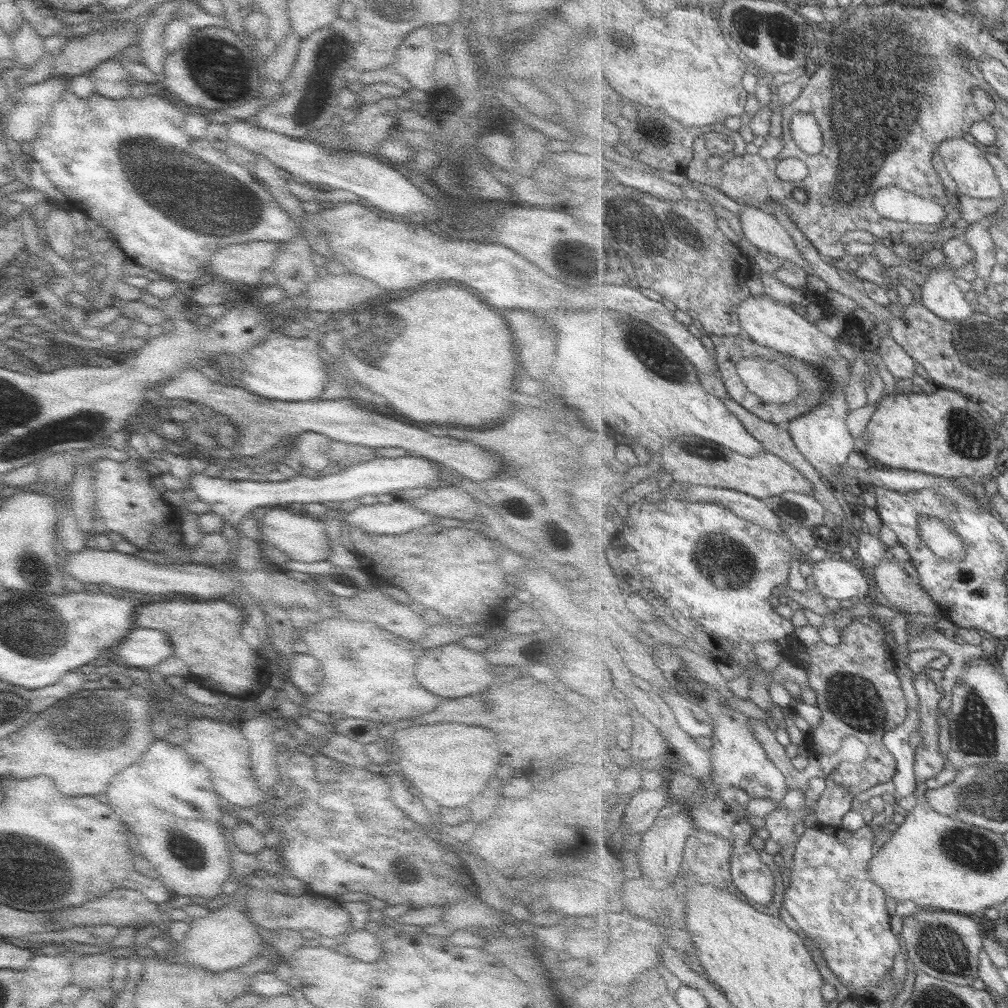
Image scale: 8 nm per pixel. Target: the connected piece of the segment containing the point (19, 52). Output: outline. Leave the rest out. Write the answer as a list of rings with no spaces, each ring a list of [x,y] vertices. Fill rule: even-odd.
[[[28,21],[22,23],[22,27],[13,39],[13,47],[16,53],[16,60],[22,68],[28,70],[40,62],[42,56],[48,52],[45,49],[45,40],[38,34]]]

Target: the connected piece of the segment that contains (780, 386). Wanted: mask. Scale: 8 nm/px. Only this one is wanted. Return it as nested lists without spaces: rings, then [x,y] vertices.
[[[763,357],[743,359],[738,368],[746,386],[766,402],[787,405],[794,402],[803,389],[791,370]]]

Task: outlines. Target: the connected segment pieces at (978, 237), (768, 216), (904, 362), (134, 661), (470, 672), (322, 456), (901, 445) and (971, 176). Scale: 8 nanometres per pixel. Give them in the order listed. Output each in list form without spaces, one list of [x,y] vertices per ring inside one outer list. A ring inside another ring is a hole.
[[[982,224],[969,225],[968,232],[962,237],[976,252],[977,275],[988,285],[993,284],[991,278],[997,266],[996,250],[998,244],[992,239],[992,234]]]
[[[742,205],[740,219],[745,237],[758,250],[779,256],[782,260],[790,260],[801,266],[808,274],[814,274],[812,265],[806,260],[802,251],[798,250],[792,234],[784,228],[780,220],[768,210]]]
[[[890,335],[883,338],[879,352],[883,363],[897,379],[916,376],[917,361]]]
[[[140,626],[134,628],[136,630],[115,649],[116,660],[128,667],[149,669],[172,656],[173,644],[165,632]]]
[[[446,644],[446,646],[436,646],[436,648],[426,650],[426,654],[416,664],[415,674],[418,682],[428,692],[434,692],[434,694],[438,694],[444,700],[446,698],[462,698],[462,696],[470,696],[470,694],[478,694],[478,692],[486,690],[490,686],[490,682],[494,680],[494,676],[502,674],[502,672],[494,672],[492,666],[493,664],[486,658],[486,655],[482,651],[462,648],[458,644]]]
[[[306,431],[299,435],[293,443],[298,447],[302,464],[322,474],[329,463],[332,441],[326,434]]]
[[[939,388],[932,394],[900,393],[885,397],[867,426],[871,443],[864,454],[890,469],[914,470],[944,478],[988,478],[994,474],[1002,452],[996,444],[997,429],[979,411],[979,401],[948,388]]]
[[[964,138],[948,139],[941,144],[939,153],[944,157],[948,170],[956,179],[960,194],[983,200],[996,200],[1006,193],[994,165],[987,153]]]

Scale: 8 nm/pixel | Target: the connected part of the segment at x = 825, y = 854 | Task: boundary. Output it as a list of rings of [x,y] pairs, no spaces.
[[[824,824],[807,829],[796,844],[790,887],[785,894],[786,916],[791,922],[797,922],[819,944],[828,966],[850,989],[851,997],[862,1003],[876,1003],[872,996],[873,988],[876,990],[890,976],[896,956],[900,952],[905,953],[906,949],[904,944],[900,944],[900,935],[896,936],[892,930],[887,892],[871,876],[871,862],[876,853],[876,830],[868,825],[856,832]]]

